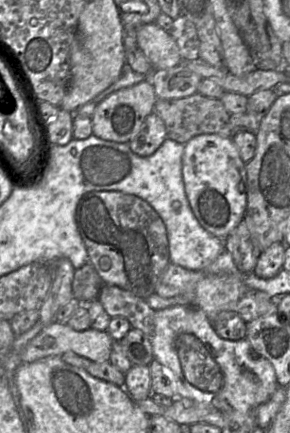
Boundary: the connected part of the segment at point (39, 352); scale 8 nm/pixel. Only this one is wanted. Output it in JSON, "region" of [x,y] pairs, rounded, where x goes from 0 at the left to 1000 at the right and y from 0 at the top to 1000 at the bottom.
{"region":[[[183,741],[117,778],[72,818],[76,838],[255,813],[331,838],[369,836],[393,785],[369,764],[307,758],[262,764],[228,746]]]}

